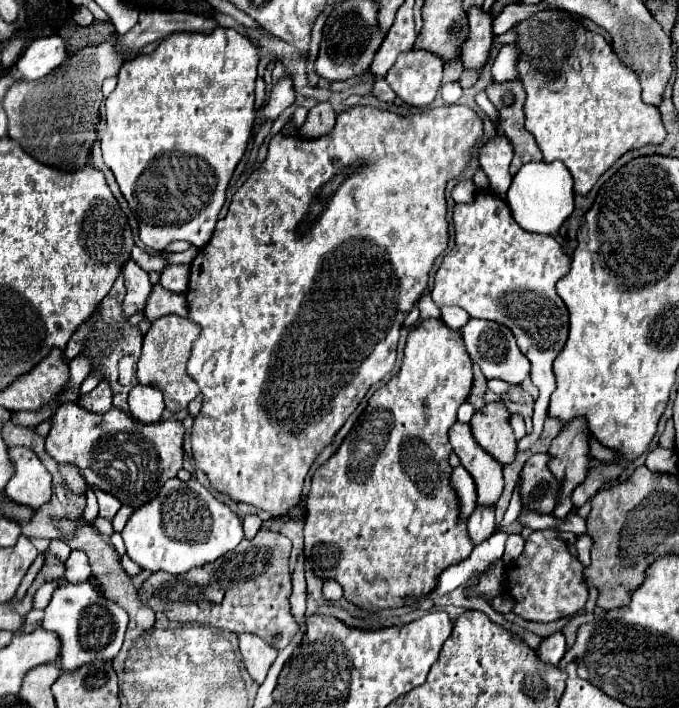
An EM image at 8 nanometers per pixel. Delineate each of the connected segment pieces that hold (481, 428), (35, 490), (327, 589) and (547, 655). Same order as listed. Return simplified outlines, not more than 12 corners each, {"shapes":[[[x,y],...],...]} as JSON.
{"shapes":[[[502,403],[470,421],[476,443],[500,465],[516,459],[516,437]],[[12,447],[16,473],[6,495],[38,509],[52,475],[28,447]],[[326,581],[322,595],[334,603],[342,597],[342,587],[336,581]],[[562,633],[546,637],[538,651],[540,661],[558,665],[566,653]]]}

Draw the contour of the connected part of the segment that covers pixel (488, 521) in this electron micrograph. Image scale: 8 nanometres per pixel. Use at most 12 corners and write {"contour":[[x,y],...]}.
{"contour":[[476,507],[468,533],[480,545],[494,533],[494,507]]}

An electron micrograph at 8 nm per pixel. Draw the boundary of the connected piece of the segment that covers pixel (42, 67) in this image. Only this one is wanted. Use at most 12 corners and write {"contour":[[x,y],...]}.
{"contour":[[58,35],[32,41],[18,59],[24,79],[46,77],[66,59]]}

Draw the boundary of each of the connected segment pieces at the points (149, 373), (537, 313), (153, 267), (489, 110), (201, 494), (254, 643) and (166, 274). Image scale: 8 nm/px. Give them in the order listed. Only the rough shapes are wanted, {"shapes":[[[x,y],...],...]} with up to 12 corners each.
{"shapes":[[[166,315],[144,335],[138,381],[170,411],[200,393],[186,373],[200,325]],[[490,189],[454,205],[432,299],[512,329],[540,391],[568,337],[570,257]],[[132,247],[132,259],[146,271],[164,269],[162,255],[152,257],[140,247]],[[485,91],[477,94],[476,103],[492,119],[497,131],[498,111]],[[198,479],[166,481],[122,531],[132,561],[180,575],[242,521]],[[240,635],[240,653],[256,683],[278,651],[256,635]],[[168,265],[160,285],[172,293],[188,291],[190,265]]]}

